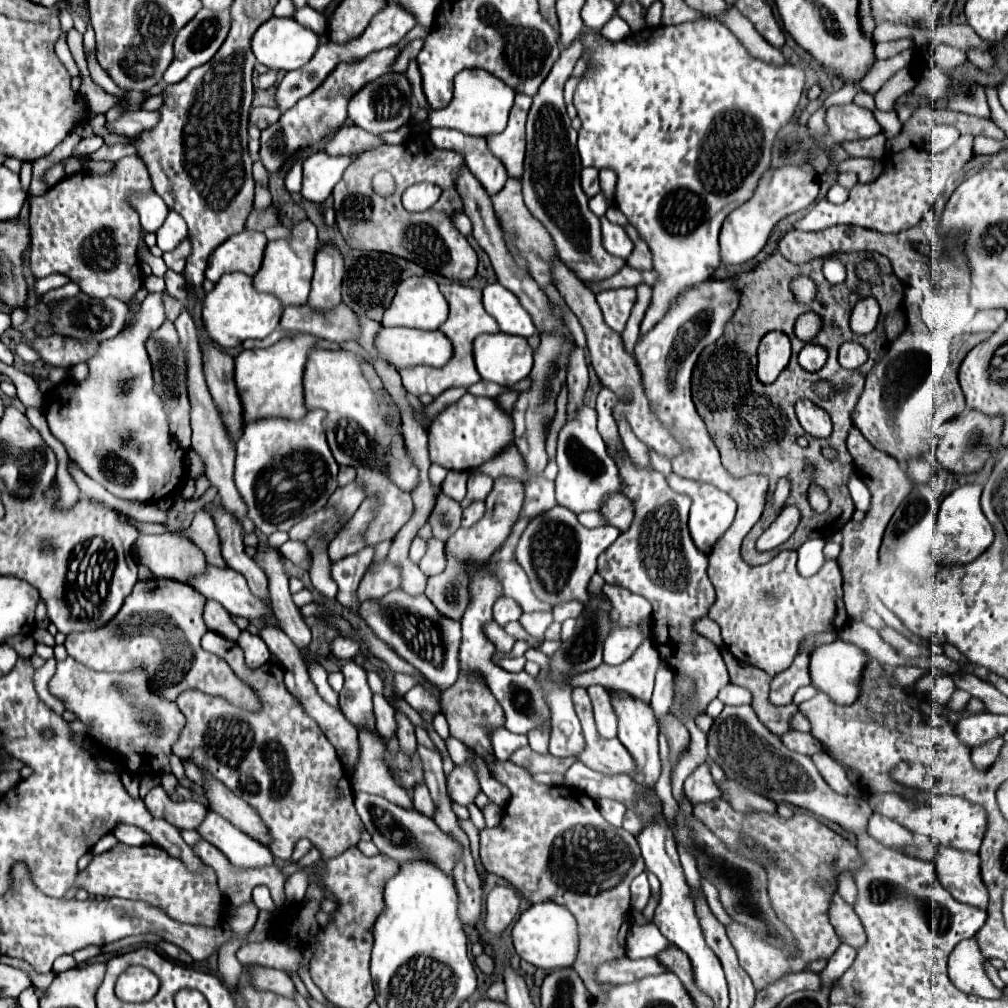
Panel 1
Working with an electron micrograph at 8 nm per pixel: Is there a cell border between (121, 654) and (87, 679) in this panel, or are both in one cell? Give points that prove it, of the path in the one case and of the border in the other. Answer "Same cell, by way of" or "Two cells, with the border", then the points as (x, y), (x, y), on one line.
Two cells, with the border (66, 656), (72, 657), (80, 662), (80, 664), (98, 672), (126, 673), (139, 667), (145, 667), (151, 691), (154, 691), (163, 699), (175, 701)

